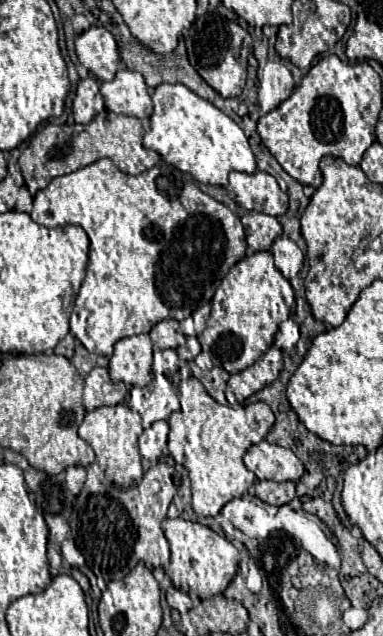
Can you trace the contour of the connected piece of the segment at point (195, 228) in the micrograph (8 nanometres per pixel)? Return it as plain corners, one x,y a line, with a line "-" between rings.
108,158
96,160
76,172
56,176
44,190
38,190
30,216
46,228
78,224
86,230
90,238
90,260
70,316
70,332
88,352
106,358
112,356
112,346
120,338
148,334
160,320
182,320
202,304
208,304
226,272
246,254
246,234
240,218
204,194
190,174
164,164
156,164
144,174
128,176

